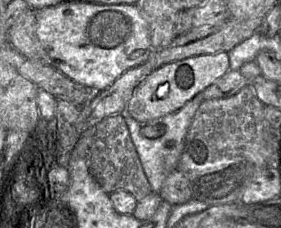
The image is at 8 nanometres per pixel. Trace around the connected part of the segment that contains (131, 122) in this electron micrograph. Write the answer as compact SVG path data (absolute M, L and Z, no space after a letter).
M200 92L186 104L184 104L180 109L167 114L163 119L158 120L158 124L163 124L166 128L166 131L164 135L155 139L149 139L143 136L140 131L142 124L132 118L129 114L125 113L125 122L128 127L131 140L136 148L143 170L152 187L153 192L160 193L161 187L166 177L174 170L177 170L184 149L187 131L192 123L195 112L203 101L204 99L202 92Z

